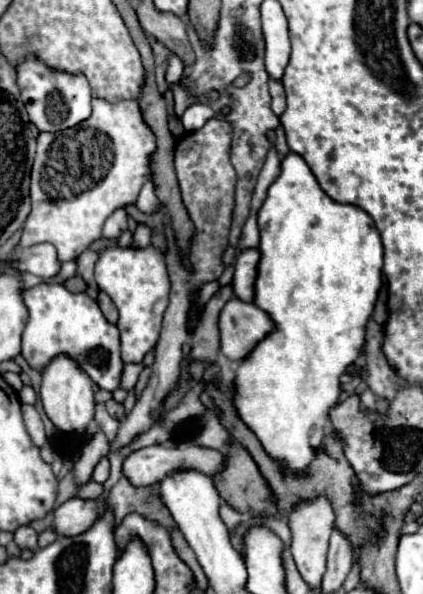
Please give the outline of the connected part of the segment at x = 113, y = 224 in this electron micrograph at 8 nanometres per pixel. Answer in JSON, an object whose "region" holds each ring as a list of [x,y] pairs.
{"region":[[[116,209],[106,219],[104,229],[102,229],[102,237],[106,237],[106,239],[118,239],[124,231],[126,231],[126,211],[124,209]]]}

